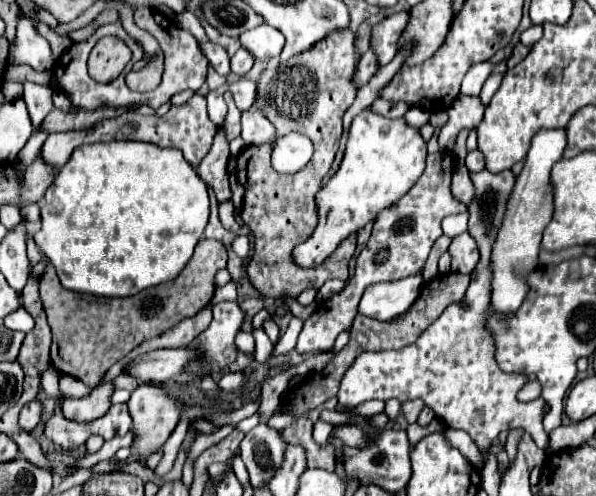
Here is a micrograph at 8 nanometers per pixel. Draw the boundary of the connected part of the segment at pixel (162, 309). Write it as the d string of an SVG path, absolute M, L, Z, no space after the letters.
M200 240L196 244L194 256L182 270L180 278L150 290L142 290L134 298L98 298L66 290L56 270L48 264L46 274L40 278L40 298L52 328L52 366L62 372L82 380L86 386L96 388L108 368L124 358L142 340L160 336L162 332L176 326L180 320L198 314L210 304L214 296L214 276L218 270L226 268L228 250L220 240Z

